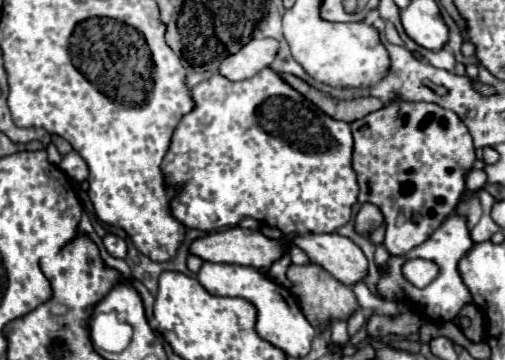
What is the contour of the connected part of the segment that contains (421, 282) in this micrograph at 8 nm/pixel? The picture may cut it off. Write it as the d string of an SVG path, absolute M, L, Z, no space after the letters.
M411 259L403 265L403 273L413 285L425 287L437 277L437 263L429 263L427 259Z

